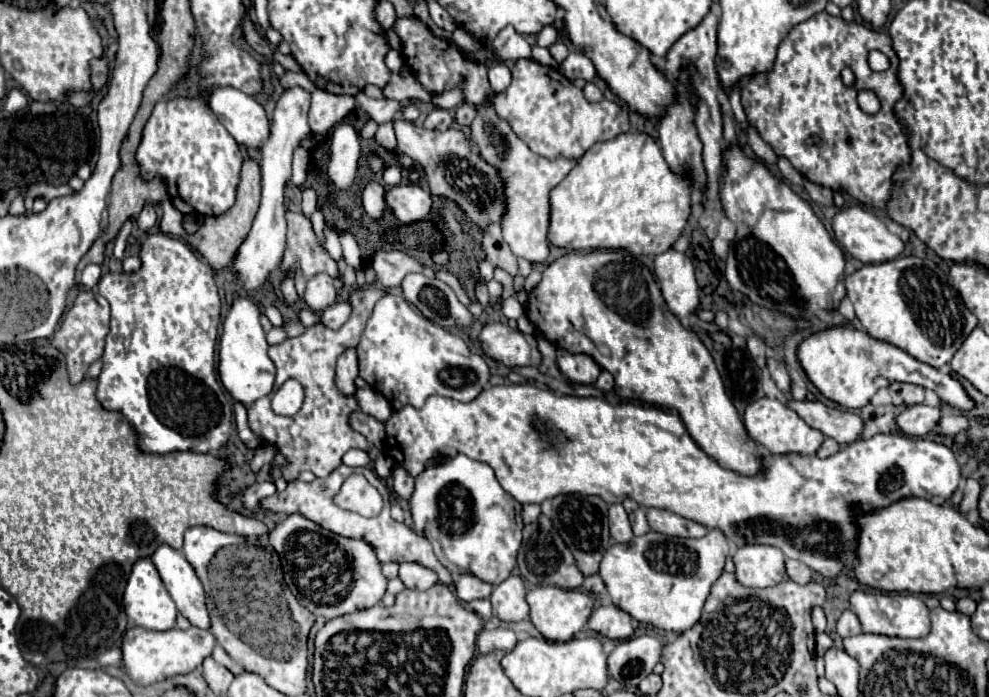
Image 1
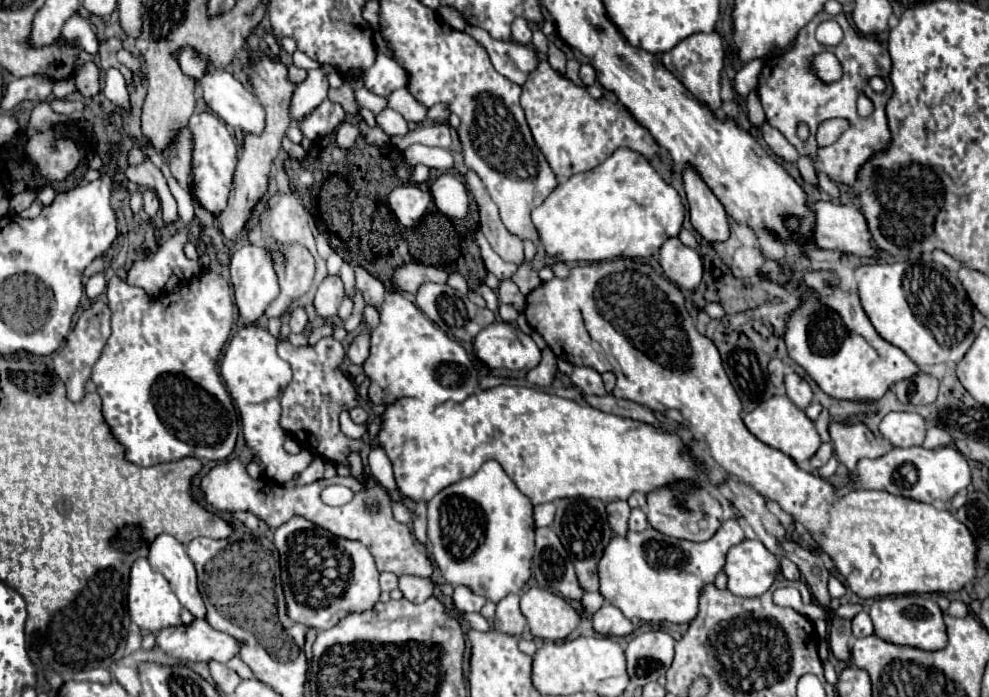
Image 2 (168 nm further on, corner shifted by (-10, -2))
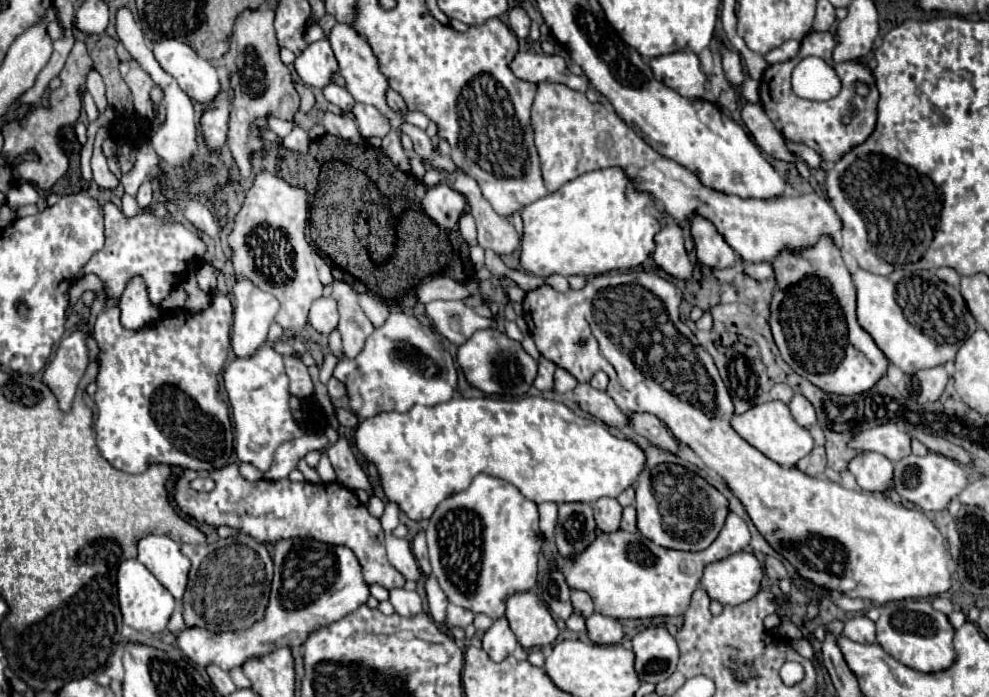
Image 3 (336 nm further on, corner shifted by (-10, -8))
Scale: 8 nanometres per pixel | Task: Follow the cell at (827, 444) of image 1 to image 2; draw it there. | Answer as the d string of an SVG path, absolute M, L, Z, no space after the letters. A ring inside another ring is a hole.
M823 443L823 445L819 447L819 451L811 457L811 465L813 465L815 469L819 469L819 467L823 467L823 465L831 459L831 455L833 455L833 445L831 445L831 443Z

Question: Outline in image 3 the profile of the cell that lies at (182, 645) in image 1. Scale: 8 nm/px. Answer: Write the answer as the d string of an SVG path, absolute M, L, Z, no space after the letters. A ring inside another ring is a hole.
M283 539L275 545L273 563L275 575L261 621L255 621L243 631L211 633L207 629L191 627L177 635L179 649L193 663L203 667L215 663L229 671L243 665L247 659L263 657L277 647L303 645L313 629L343 619L347 613L361 607L369 597L369 587L363 581L359 561L347 547L325 545L315 539Z

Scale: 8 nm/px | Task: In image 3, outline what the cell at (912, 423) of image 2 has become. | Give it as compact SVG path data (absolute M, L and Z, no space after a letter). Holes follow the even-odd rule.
M891 423L861 431L861 433L853 435L847 445L857 451L881 453L893 463L901 461L903 457L907 457L911 453L911 437Z

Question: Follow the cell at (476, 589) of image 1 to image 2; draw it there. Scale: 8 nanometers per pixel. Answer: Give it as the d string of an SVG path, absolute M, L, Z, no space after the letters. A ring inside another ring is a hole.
M459 585L455 587L453 591L453 601L455 601L455 607L463 613L473 613L473 611L479 611L485 603L487 603L487 597L481 597L481 595L475 595L469 587L465 585Z

